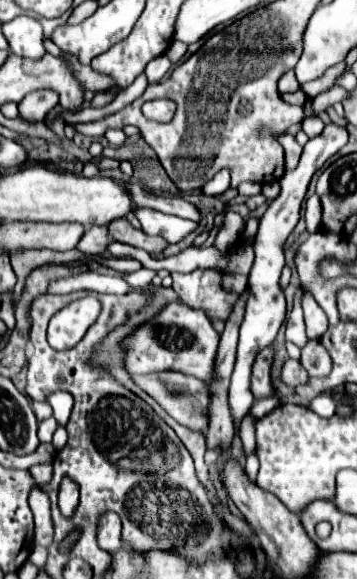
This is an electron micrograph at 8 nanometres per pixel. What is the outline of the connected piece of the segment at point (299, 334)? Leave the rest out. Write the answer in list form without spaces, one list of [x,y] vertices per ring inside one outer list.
[[[296,290],[294,294],[294,308],[286,320],[286,338],[300,348],[308,342],[304,332],[304,320],[302,320],[302,290]]]

